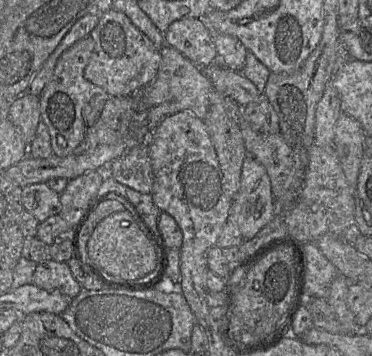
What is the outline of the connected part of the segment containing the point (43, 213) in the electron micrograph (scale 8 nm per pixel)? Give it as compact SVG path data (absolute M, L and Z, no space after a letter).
M35 183L22 188L21 197L24 210L32 214L39 223L60 213L60 194L46 183Z

